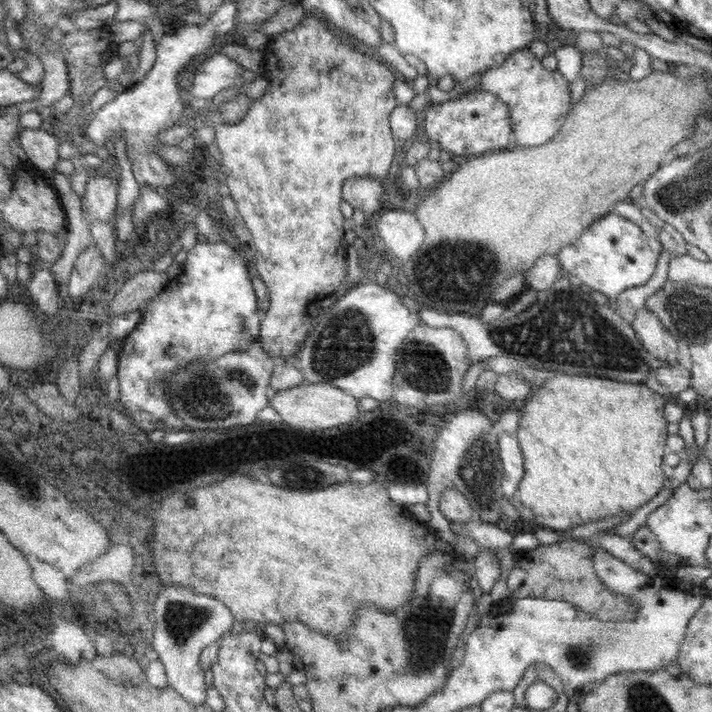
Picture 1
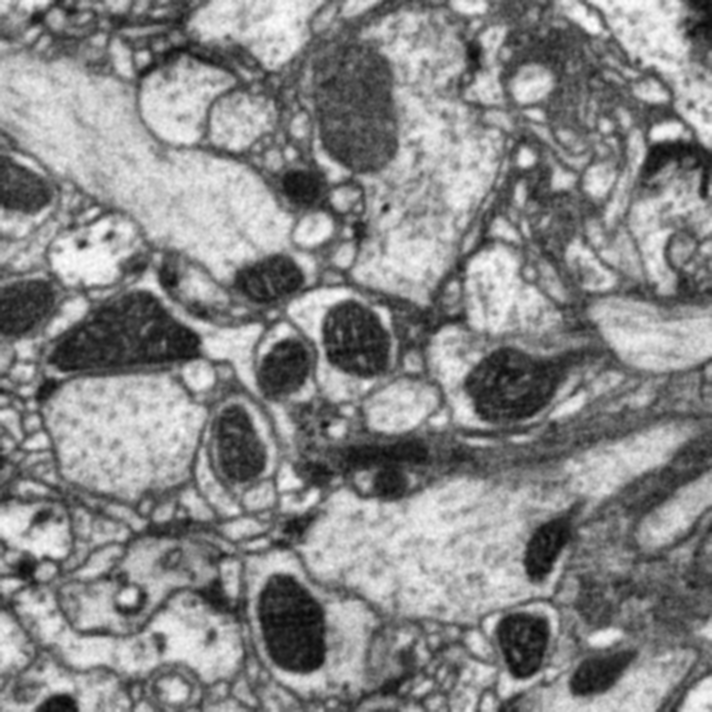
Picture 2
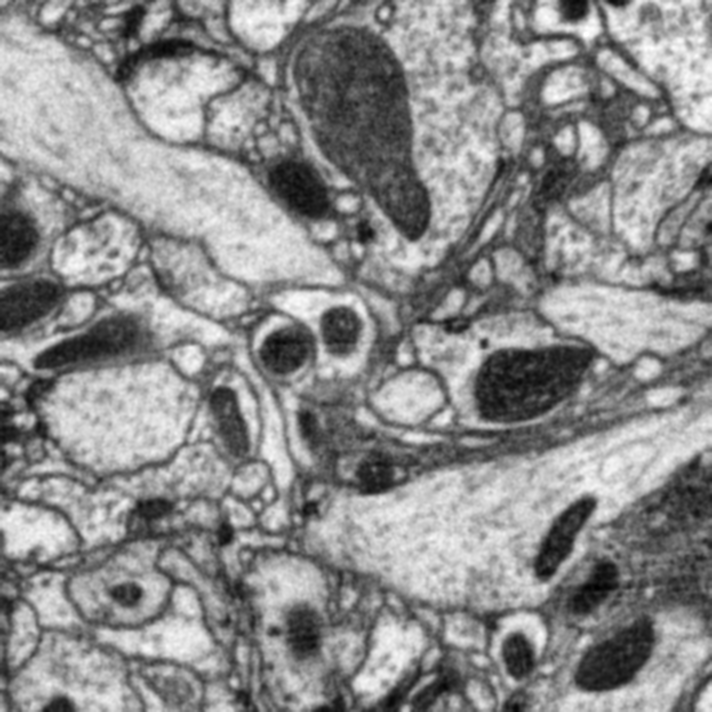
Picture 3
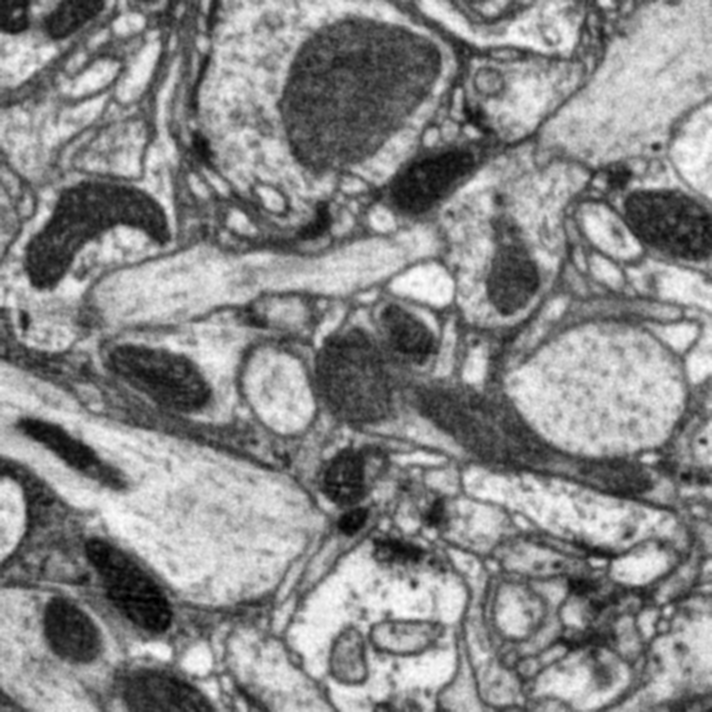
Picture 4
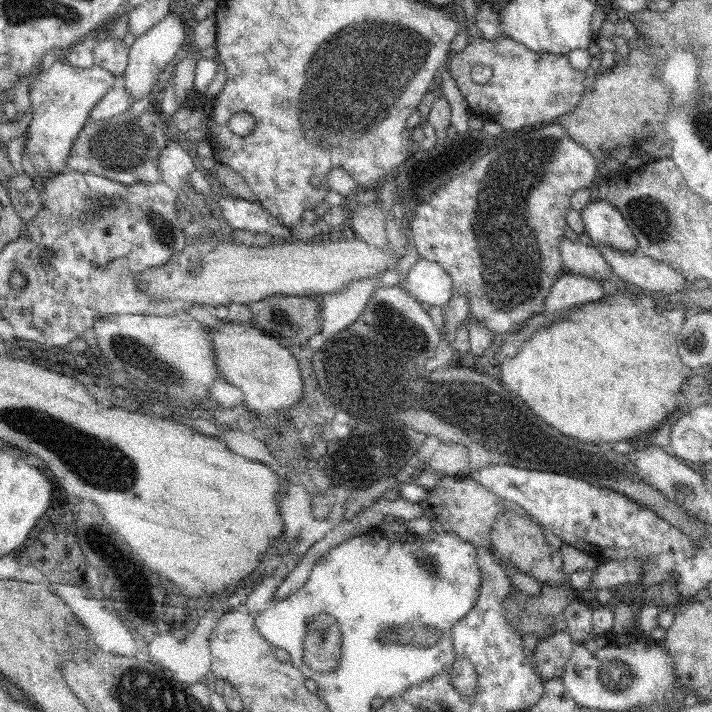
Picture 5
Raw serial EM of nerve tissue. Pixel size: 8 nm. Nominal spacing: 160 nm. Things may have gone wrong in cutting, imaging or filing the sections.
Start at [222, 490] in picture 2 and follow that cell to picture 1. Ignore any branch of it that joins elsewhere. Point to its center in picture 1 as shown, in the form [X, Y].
[512, 464]

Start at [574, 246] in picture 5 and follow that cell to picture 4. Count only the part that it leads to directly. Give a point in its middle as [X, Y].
[604, 270]

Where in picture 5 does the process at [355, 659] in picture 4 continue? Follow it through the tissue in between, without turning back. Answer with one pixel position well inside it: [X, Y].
[322, 650]

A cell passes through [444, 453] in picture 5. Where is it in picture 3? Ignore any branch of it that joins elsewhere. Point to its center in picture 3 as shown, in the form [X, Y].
[249, 480]

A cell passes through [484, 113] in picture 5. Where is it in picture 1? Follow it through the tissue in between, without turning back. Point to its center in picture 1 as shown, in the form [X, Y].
[538, 100]

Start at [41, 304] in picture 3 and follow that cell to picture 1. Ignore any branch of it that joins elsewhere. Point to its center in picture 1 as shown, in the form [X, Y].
[694, 314]

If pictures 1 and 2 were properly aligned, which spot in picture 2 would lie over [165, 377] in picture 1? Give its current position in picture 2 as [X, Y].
[540, 380]

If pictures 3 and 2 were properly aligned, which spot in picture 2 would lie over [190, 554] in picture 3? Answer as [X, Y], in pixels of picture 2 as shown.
[191, 555]

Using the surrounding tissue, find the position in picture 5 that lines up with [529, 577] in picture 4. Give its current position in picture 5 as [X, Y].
[534, 573]

